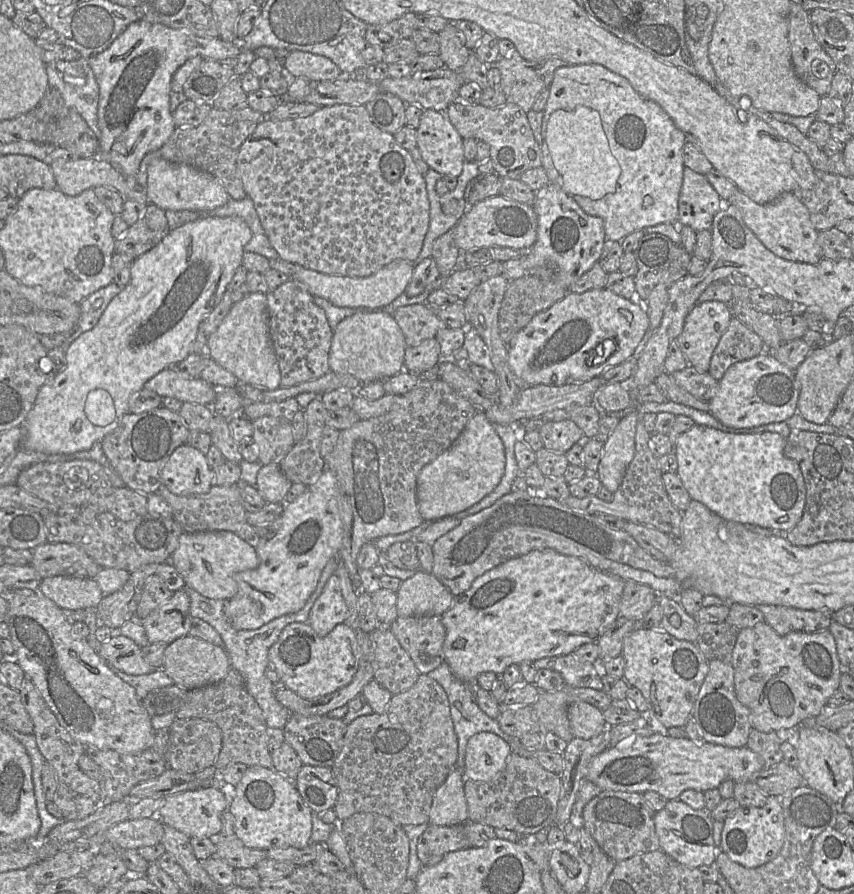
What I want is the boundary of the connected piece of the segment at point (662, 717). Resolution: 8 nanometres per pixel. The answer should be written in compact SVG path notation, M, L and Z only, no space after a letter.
M638 628L626 636L621 656L625 660L623 679L641 691L652 715L668 729L684 727L691 719L696 698L709 671L709 660L698 648L697 642L678 640L665 631Z

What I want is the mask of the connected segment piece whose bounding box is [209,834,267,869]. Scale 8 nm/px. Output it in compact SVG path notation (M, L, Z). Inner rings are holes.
M219 834L209 838L215 843L214 856L225 860L235 869L255 867L259 861L267 858L267 850L249 848L235 835L224 837Z

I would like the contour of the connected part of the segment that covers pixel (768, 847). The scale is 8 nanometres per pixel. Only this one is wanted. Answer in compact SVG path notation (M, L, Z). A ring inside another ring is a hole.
M769 796L763 806L740 806L725 818L719 847L732 861L747 868L756 868L779 854L784 839L784 812L780 799Z

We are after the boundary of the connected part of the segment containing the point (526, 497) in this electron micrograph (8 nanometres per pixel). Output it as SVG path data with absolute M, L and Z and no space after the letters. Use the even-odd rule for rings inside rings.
M533 490L510 492L498 499L492 506L464 518L456 528L439 538L433 545L432 574L449 589L453 596L459 596L469 590L473 582L486 572L510 559L543 549L552 549L566 556L577 557L589 566L609 575L647 585L657 594L678 596L684 590L683 582L676 577L676 571L669 563L653 558L623 530L610 528L595 516L571 509Z

